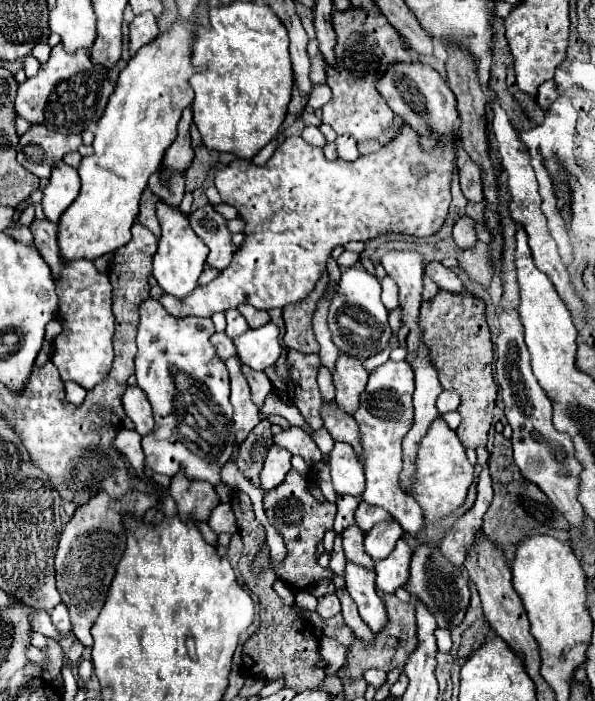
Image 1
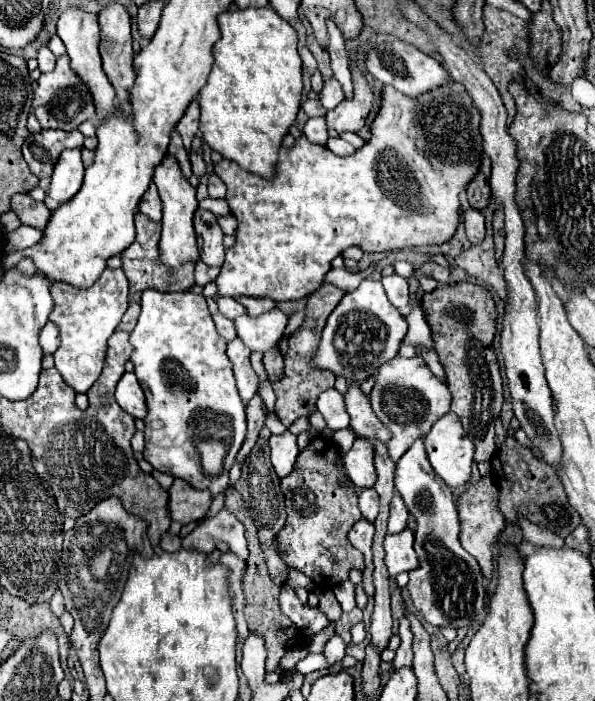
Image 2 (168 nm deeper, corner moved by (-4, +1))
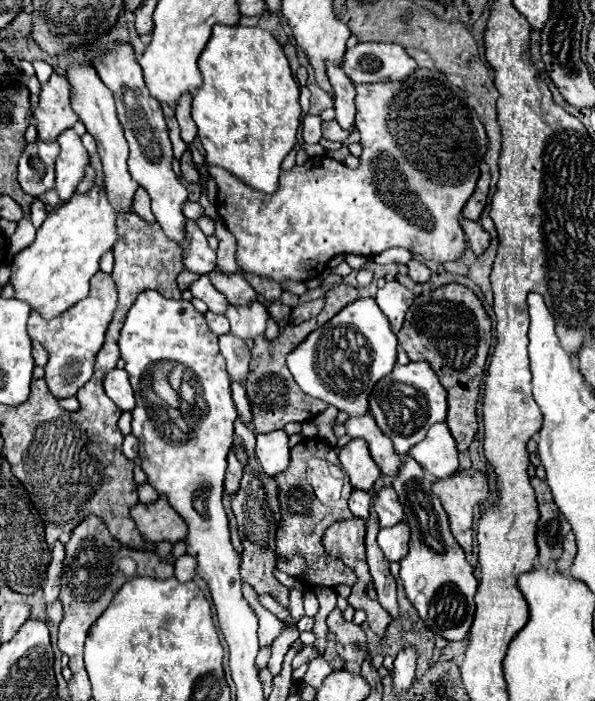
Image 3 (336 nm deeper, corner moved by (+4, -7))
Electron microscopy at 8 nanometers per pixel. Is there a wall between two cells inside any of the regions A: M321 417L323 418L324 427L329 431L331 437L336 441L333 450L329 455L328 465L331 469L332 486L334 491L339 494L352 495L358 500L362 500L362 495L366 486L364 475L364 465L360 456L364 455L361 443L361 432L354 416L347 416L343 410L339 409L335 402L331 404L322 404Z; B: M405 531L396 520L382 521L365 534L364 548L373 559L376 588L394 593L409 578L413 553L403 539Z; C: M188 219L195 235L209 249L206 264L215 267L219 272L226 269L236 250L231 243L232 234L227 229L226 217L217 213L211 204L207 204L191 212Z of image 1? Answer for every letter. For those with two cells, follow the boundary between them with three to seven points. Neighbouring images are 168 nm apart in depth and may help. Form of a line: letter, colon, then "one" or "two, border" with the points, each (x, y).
A: two, border (336, 442), (347, 442), (359, 456)
B: two, border (401, 537), (386, 556), (374, 562)
C: one

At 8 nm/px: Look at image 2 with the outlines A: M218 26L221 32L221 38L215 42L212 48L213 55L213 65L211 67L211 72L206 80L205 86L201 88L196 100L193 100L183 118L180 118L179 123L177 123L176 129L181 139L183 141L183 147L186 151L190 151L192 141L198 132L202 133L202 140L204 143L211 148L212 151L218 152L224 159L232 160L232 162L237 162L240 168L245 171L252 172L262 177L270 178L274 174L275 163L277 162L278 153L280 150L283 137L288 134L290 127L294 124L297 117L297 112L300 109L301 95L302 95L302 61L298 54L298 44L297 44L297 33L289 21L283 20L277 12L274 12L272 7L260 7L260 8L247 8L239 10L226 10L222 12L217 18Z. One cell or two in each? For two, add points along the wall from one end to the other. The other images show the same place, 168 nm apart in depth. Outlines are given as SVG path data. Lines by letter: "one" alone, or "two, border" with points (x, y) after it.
A: two, border (197, 98), (199, 107), (197, 129), (199, 131)

